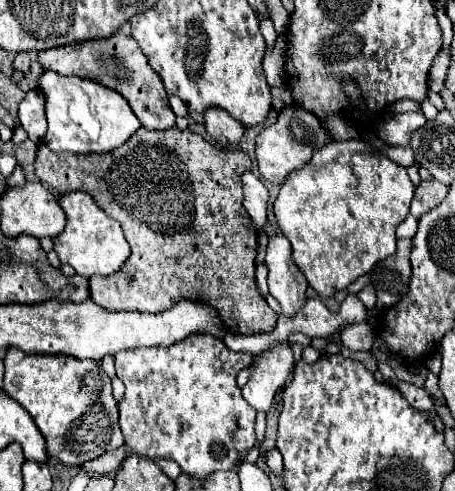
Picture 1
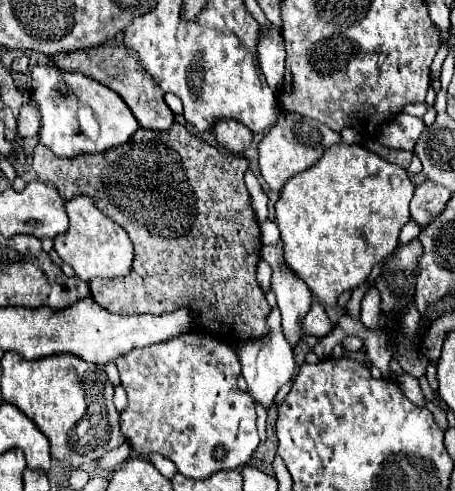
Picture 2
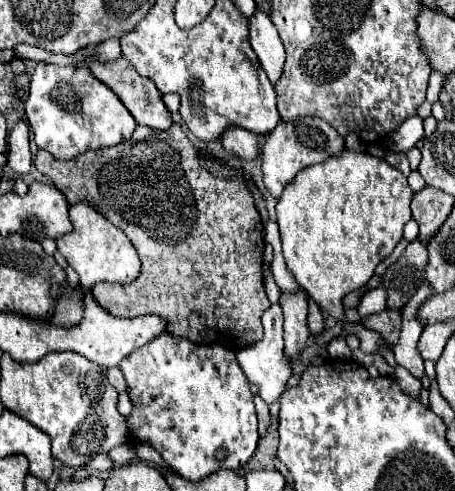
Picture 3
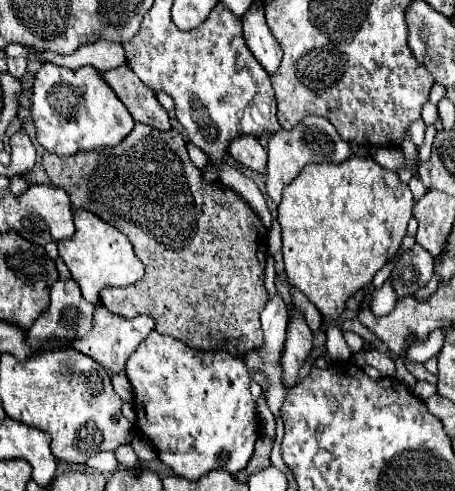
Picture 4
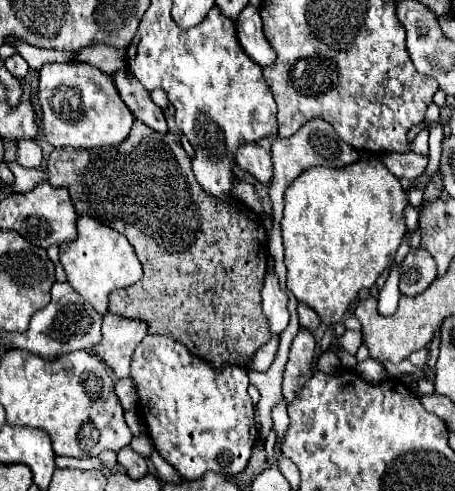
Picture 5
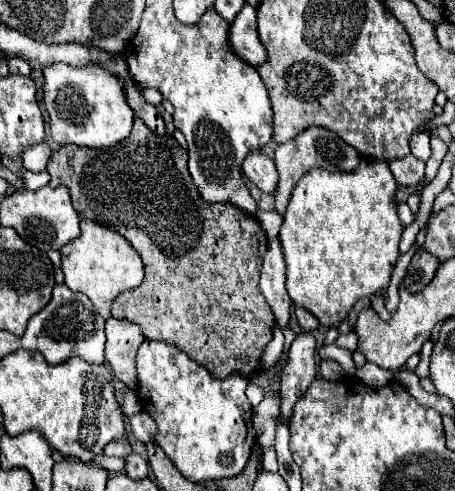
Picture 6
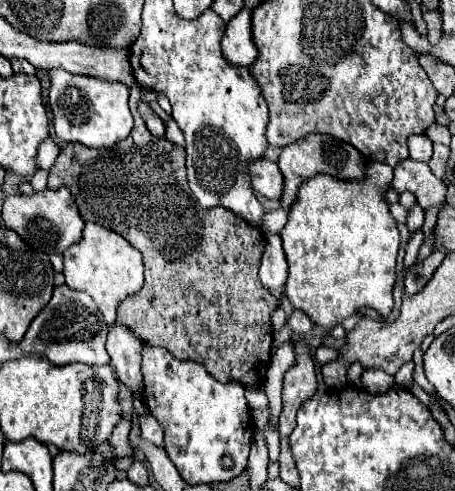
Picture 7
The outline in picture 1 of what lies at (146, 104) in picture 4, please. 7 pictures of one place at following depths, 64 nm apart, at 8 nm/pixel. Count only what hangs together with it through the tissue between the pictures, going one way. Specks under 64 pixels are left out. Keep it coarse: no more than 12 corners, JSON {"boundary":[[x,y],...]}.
{"boundary":[[132,36],[44,50],[44,70],[116,90],[142,126],[176,116]]}

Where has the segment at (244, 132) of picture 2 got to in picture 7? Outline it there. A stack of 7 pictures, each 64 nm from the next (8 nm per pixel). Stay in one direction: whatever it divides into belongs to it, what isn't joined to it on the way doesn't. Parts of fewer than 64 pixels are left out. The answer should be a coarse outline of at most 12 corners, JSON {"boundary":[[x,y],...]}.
{"boundary":[[270,160],[250,164],[252,188],[282,200],[284,176]]}

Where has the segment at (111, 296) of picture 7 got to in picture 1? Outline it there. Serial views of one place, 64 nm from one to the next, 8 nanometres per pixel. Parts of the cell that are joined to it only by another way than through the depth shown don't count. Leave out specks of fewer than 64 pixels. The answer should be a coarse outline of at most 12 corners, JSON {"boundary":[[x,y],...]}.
{"boundary":[[86,192],[64,194],[54,238],[76,274],[110,276],[130,258],[120,224]]}

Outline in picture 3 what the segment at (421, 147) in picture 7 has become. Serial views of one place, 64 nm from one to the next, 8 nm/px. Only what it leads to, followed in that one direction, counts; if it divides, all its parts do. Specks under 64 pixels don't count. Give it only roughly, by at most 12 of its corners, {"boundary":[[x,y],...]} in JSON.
{"boundary":[[420,116],[404,120],[386,146],[406,152],[424,136]]}

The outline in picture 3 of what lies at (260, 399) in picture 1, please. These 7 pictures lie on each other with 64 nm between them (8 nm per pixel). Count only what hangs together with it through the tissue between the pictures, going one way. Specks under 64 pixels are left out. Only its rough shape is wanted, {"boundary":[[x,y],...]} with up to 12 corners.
{"boundary":[[282,306],[262,314],[264,338],[236,352],[246,378],[266,404],[288,378]]}

